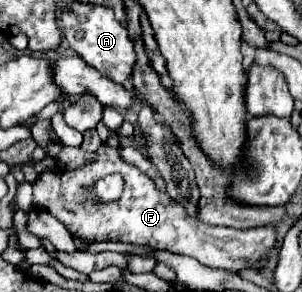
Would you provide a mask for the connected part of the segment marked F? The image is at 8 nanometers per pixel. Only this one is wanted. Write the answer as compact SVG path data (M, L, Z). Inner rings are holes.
M102 145L98 149L100 159L96 163L84 165L76 171L52 171L40 175L34 181L34 203L40 209L50 211L72 235L78 235L88 241L122 241L122 243L136 243L136 245L150 245L152 249L166 249L172 253L182 253L196 257L202 265L208 267L222 267L234 271L234 259L238 265L242 261L250 261L254 269L260 257L268 255L276 243L276 229L272 225L258 227L258 229L234 229L234 227L214 227L206 225L186 213L178 201L168 197L164 191L158 191L154 181L140 173L136 167L124 163L120 159L120 149L110 149ZM108 173L120 173L124 177L124 193L118 201L110 205L82 205L78 201L78 193L82 193L82 185L92 185L98 177Z

